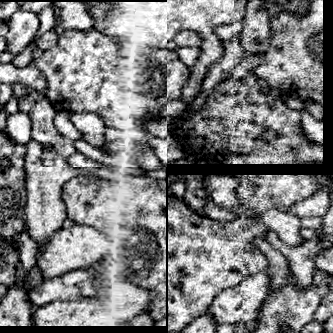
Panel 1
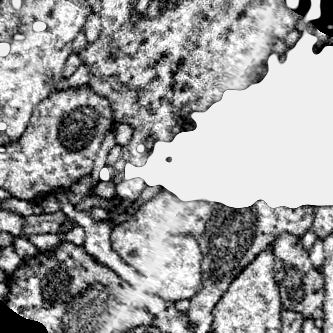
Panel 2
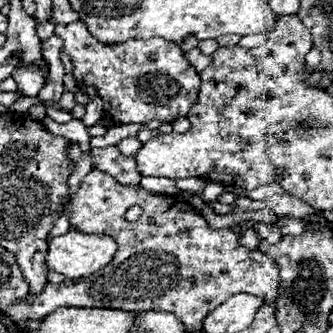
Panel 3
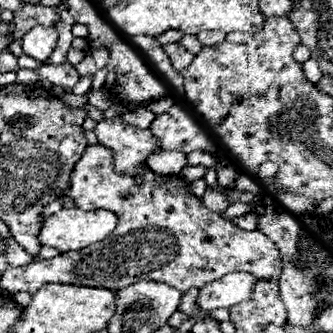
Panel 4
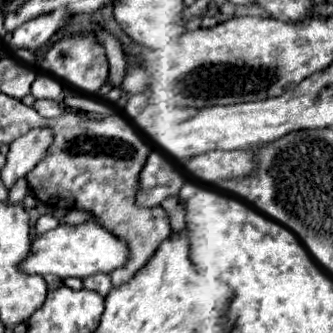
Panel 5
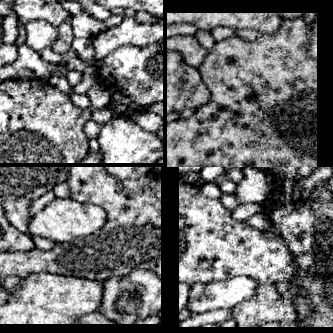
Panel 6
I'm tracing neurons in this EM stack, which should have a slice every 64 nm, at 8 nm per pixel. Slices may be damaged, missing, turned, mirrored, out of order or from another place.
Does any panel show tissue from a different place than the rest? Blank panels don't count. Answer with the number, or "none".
5

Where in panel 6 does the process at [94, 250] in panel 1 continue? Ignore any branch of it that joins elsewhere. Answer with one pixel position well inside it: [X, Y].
[63, 220]

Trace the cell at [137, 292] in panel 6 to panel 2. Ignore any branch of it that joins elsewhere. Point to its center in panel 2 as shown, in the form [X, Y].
[302, 288]

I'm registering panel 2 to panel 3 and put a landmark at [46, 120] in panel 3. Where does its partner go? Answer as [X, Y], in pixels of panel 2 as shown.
[42, 243]

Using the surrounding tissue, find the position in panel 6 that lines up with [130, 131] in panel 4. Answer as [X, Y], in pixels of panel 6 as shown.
[131, 129]

